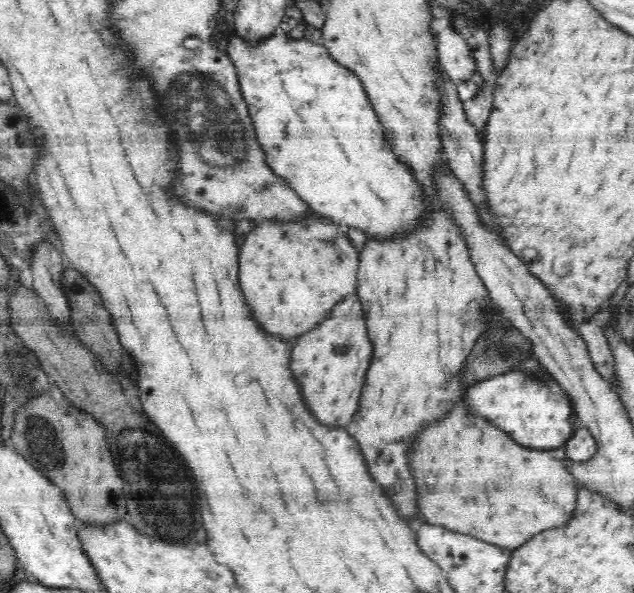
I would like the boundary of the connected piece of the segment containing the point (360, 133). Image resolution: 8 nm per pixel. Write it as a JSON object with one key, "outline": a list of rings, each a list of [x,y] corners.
{"outline":[[[280,31],[255,43],[234,35],[226,50],[237,70],[240,90],[265,154],[266,166],[285,180],[313,213],[327,215],[333,223],[341,225],[341,231],[355,227],[372,241],[403,239],[421,229],[427,217],[425,191],[385,141],[382,125],[357,75],[331,59],[322,43],[307,41],[304,37],[295,39]]]}

